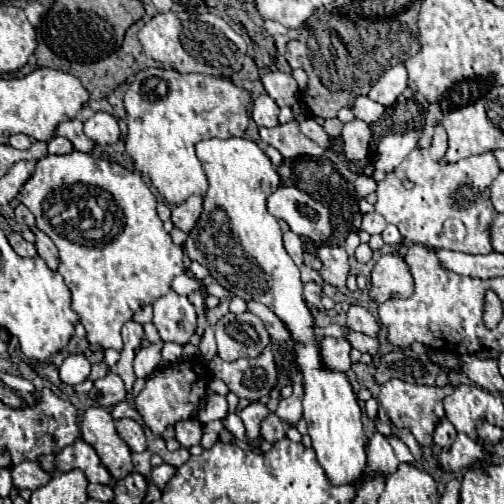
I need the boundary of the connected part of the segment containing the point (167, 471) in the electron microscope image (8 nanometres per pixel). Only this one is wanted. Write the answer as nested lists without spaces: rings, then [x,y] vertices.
[[[161,464],[161,466],[157,466],[157,468],[153,468],[153,472],[151,472],[151,482],[163,492],[163,488],[165,488],[165,484],[175,476],[175,472],[177,472],[177,468],[175,466],[171,466],[171,464]]]

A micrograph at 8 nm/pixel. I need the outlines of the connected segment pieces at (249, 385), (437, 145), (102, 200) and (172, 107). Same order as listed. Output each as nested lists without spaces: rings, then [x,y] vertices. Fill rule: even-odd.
[[[269,348],[257,358],[241,358],[235,362],[225,362],[219,356],[213,356],[209,370],[213,376],[221,378],[233,394],[247,400],[267,396],[277,382],[277,370]]]
[[[437,124],[431,148],[413,150],[393,174],[379,182],[375,212],[379,212],[385,222],[395,224],[413,244],[461,250],[469,254],[489,254],[493,250],[489,226],[495,214],[489,200],[489,188],[501,168],[491,152],[469,156],[453,164],[439,164],[445,152],[447,136],[441,124]],[[403,178],[413,182],[411,190],[403,186]]]
[[[77,150],[63,156],[47,154],[35,162],[33,176],[19,192],[19,202],[35,214],[37,228],[59,248],[59,274],[71,290],[71,308],[81,316],[87,340],[121,352],[121,326],[135,314],[135,310],[169,294],[171,280],[185,270],[183,250],[173,246],[171,236],[163,230],[163,222],[157,216],[157,200],[141,174]]]
[[[173,68],[139,72],[123,102],[127,112],[125,152],[169,204],[181,204],[191,194],[207,192],[207,178],[195,156],[197,140],[245,136],[249,124],[249,94],[243,88],[207,74],[179,74]]]

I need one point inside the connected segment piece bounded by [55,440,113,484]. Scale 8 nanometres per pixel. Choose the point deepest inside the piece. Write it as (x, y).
(79, 455)

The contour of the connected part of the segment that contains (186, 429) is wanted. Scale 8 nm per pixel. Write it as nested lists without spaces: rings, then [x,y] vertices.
[[[181,420],[175,424],[175,434],[177,440],[183,448],[195,446],[201,442],[201,422],[199,420]]]

